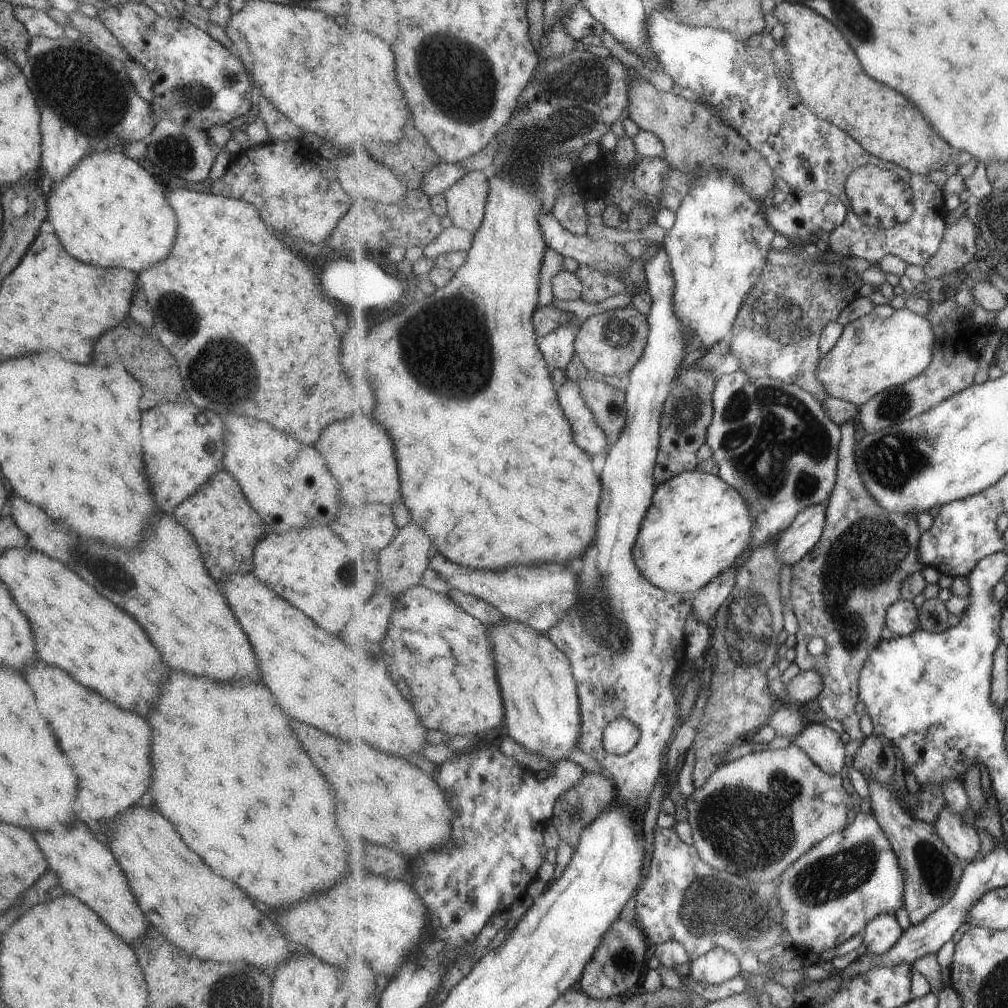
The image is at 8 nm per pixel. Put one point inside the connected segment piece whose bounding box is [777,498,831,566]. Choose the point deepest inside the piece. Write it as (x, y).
(801, 538)

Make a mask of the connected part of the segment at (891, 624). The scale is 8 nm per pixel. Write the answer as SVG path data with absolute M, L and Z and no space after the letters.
M910 599L897 600L887 614L887 626L894 636L911 635L921 628L921 612Z

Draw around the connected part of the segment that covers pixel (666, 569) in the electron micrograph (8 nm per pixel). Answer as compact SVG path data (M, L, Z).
M696 469L686 471L657 487L654 504L642 525L635 559L640 570L656 585L675 593L700 592L718 575L737 565L741 556L753 545L755 520L749 500L719 474Z

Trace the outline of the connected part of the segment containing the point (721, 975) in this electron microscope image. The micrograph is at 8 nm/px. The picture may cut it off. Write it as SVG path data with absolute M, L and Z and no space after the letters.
M716 947L708 954L693 961L690 977L694 982L721 985L742 975L742 960L731 950Z

